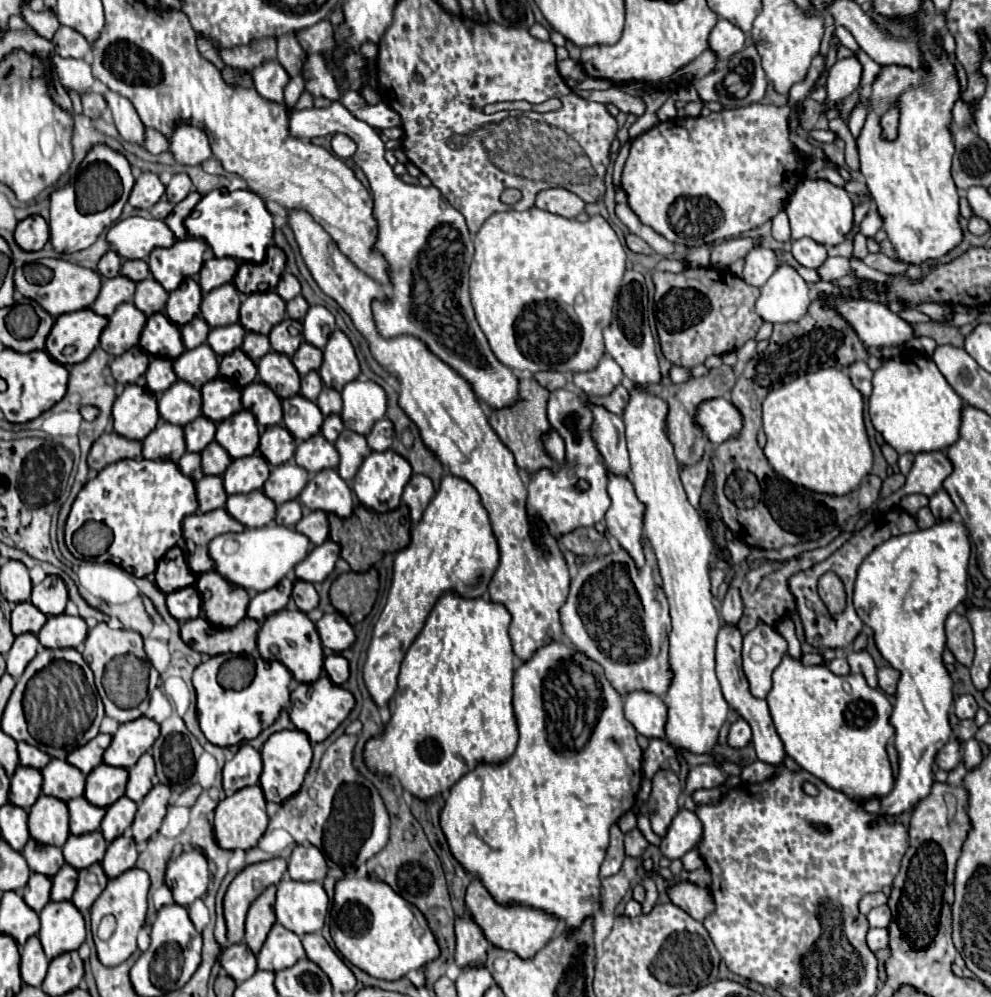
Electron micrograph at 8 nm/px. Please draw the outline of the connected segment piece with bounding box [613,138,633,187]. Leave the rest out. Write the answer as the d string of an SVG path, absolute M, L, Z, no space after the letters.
M629 138L629 140L623 146L621 146L617 159L615 161L614 171L613 171L613 185L615 187L621 184L621 174L625 161L629 154L631 142L633 142L633 138Z

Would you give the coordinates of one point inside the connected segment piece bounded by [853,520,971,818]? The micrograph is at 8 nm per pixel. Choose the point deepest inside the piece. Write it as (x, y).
(905, 588)

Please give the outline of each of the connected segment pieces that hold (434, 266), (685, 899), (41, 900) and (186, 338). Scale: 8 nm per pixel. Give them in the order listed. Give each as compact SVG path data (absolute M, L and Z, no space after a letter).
M335 100L329 108L295 110L289 116L289 130L291 130L291 136L299 138L299 140L327 136L327 130L331 130L331 134L341 132L341 134L351 136L357 144L353 162L365 172L365 176L371 184L373 214L379 224L377 240L375 240L373 248L385 258L387 274L391 280L391 296L387 296L385 300L373 302L373 316L375 316L379 334L383 338L395 338L401 334L419 338L437 358L441 358L445 364L449 364L459 376L463 376L471 384L479 402L485 402L487 406L495 406L495 410L501 410L503 406L511 406L511 402L519 402L519 376L495 358L495 354L487 346L485 334L481 332L481 328L475 320L475 312L473 312L471 298L469 298L469 274L467 274L469 264L471 264L471 254L473 254L473 238L467 230L467 224L463 222L463 214L459 214L435 186L423 188L423 186L405 184L399 176L395 176L393 168L383 158L385 144L379 138L377 130L367 126L365 122L357 120L341 104L341 100Z
M691 882L673 884L669 888L669 896L671 896L671 902L681 906L695 920L705 920L715 910L711 892L705 888L699 888Z
M31 874L27 886L23 888L23 898L25 902L35 910L41 912L43 906L51 900L51 878L47 878L45 874Z
M195 316L191 322L187 322L187 326L179 326L181 328L181 336L183 336L183 344L187 350L207 342L207 334L209 334L209 326L207 322L203 322L201 316Z

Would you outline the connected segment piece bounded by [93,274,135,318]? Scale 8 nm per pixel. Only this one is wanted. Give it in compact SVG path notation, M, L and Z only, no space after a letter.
M123 274L115 276L115 278L105 278L101 292L97 296L97 300L93 302L93 310L99 316L111 316L115 312L115 308L123 302L127 302L131 296L135 294L135 282L131 282L129 278L123 278Z

